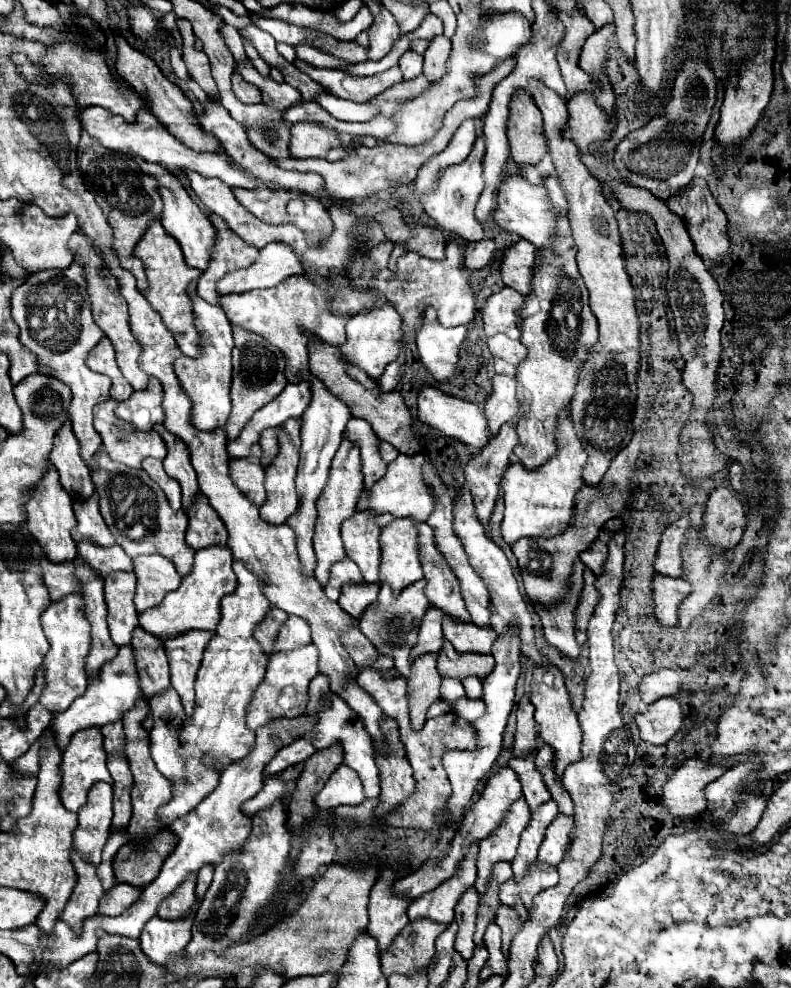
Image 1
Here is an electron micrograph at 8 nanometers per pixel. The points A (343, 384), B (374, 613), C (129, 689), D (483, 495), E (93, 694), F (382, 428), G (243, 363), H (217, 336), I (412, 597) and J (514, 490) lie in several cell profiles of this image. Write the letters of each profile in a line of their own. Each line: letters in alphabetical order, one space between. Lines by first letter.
A F
B I
C E
D
G
H
J

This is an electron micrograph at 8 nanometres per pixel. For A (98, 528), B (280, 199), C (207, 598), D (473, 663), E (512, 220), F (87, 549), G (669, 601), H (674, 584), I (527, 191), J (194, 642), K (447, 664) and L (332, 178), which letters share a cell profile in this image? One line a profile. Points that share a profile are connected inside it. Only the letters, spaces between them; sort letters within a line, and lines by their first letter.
A
B
C
D K
E I
F
G H
J
L

